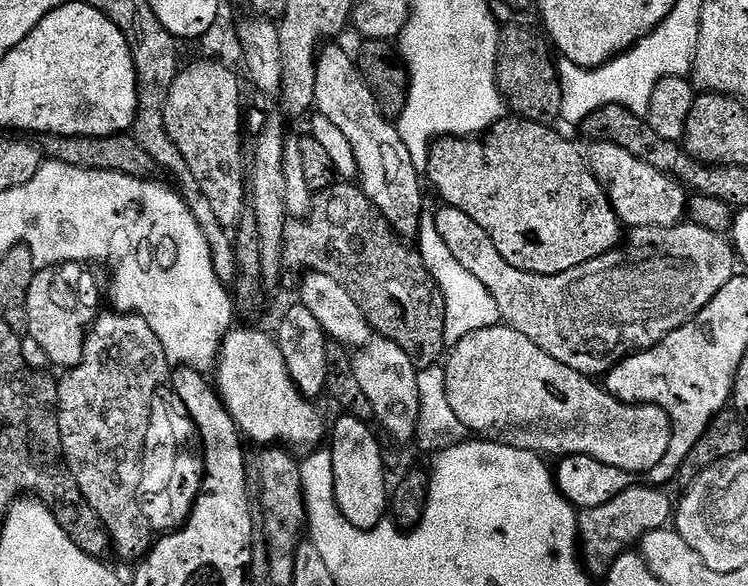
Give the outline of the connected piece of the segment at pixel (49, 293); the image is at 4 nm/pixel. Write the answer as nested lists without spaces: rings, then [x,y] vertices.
[[[83,263],[64,266],[44,266],[36,273],[30,285],[29,297],[26,298],[26,308],[29,310],[29,337],[44,351],[44,356],[52,364],[57,364],[60,370],[74,370],[84,360],[84,344],[88,333],[98,319],[100,308],[100,288],[96,280],[87,272]]]

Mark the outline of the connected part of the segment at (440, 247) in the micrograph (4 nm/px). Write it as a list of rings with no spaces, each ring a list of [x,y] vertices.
[[[432,206],[425,207],[418,232],[418,238],[420,238],[418,251],[426,262],[427,269],[431,271],[431,276],[435,278],[440,293],[443,294],[444,309],[446,310],[444,345],[451,348],[474,330],[495,328],[502,322],[502,318],[498,311],[498,304],[491,292],[454,257],[454,252],[446,243],[445,233],[441,226],[439,228],[435,216],[436,212]]]

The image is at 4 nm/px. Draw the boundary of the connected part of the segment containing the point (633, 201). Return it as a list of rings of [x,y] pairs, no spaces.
[[[598,140],[589,146],[591,148],[586,156],[589,168],[625,225],[632,224],[633,229],[661,227],[665,208],[681,208],[685,213],[689,211],[689,191],[671,175],[633,156],[626,148],[612,141]]]

